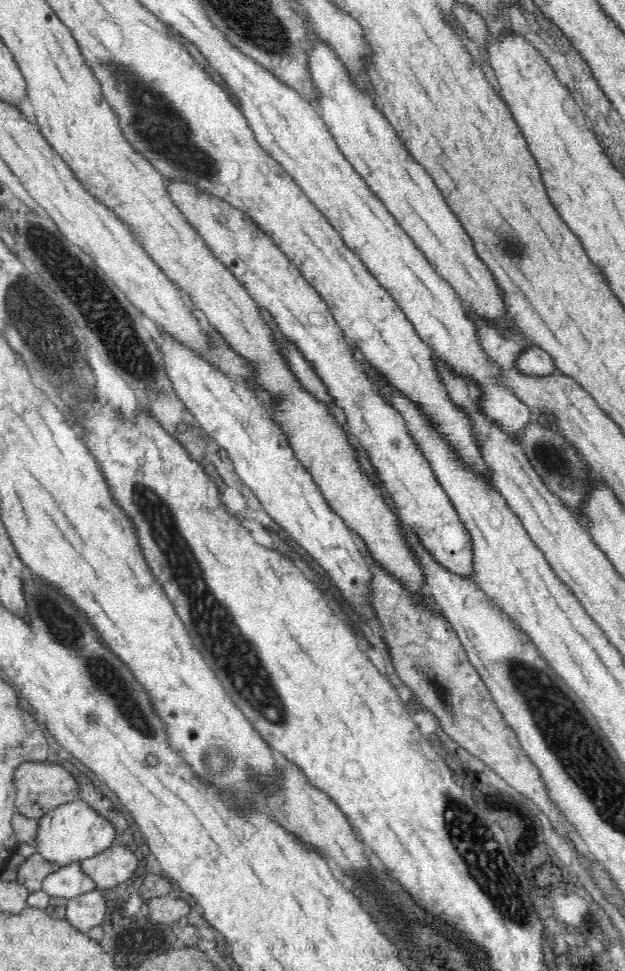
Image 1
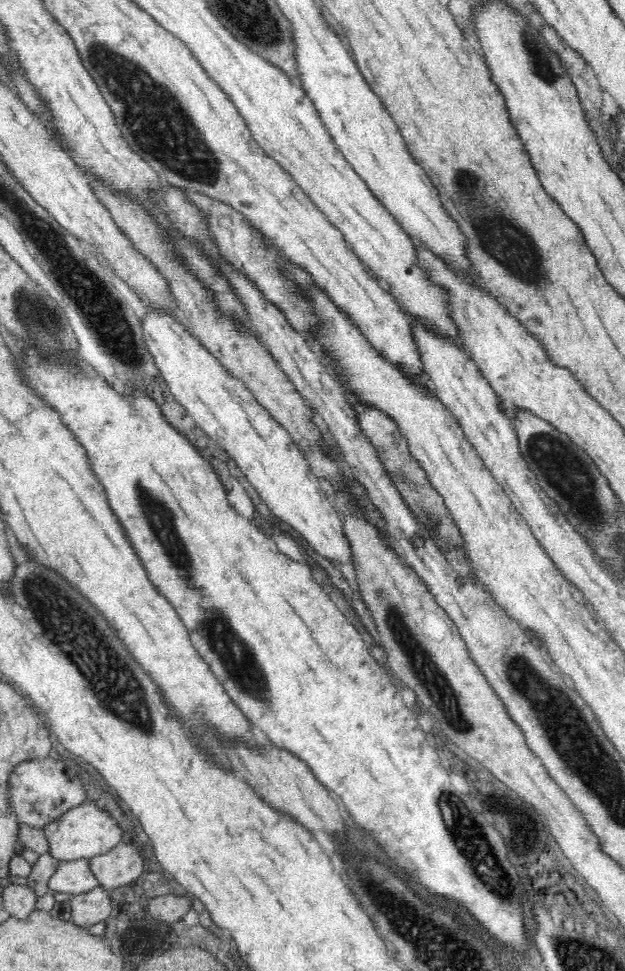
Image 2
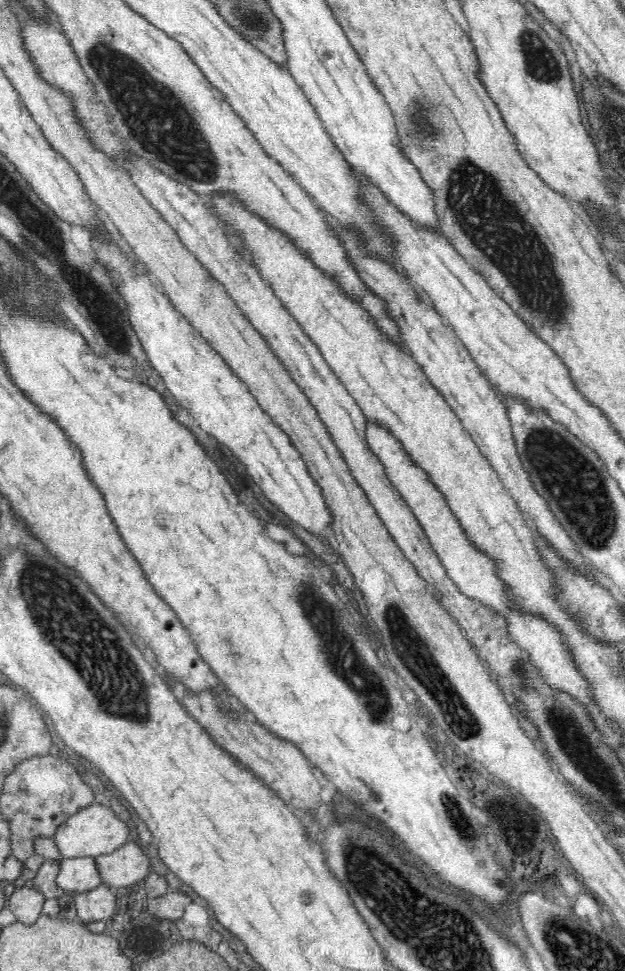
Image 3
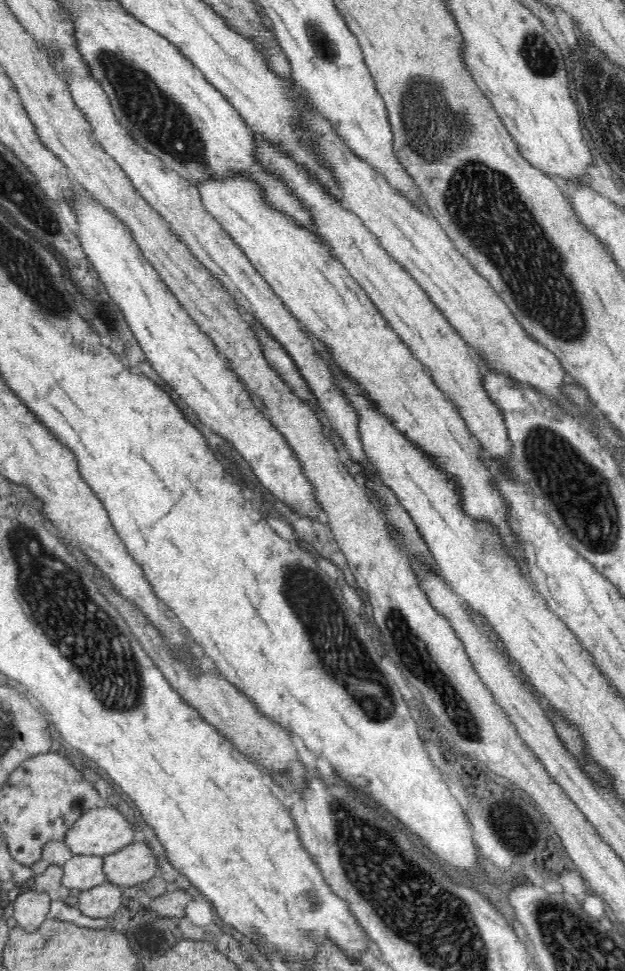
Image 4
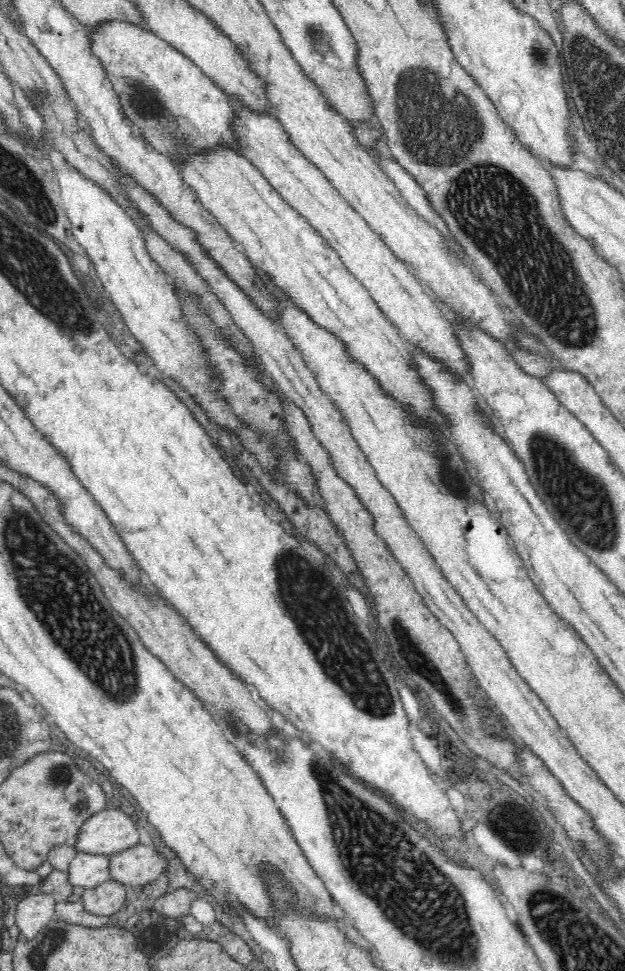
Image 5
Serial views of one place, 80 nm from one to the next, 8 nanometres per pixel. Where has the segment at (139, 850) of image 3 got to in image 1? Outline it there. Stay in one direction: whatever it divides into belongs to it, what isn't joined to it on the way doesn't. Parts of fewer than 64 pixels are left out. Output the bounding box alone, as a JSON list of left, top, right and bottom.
[80,846,137,892]

